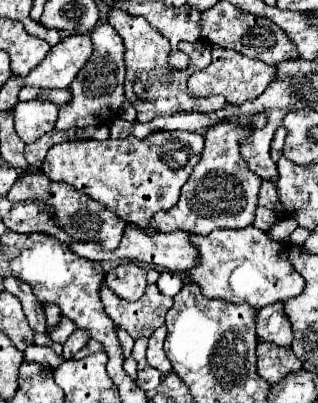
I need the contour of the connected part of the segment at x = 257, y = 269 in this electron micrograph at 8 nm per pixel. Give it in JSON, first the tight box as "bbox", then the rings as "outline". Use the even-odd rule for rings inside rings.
{"bbox":[186,226,302,310],"outline":[[[254,226],[240,230],[214,230],[208,236],[190,234],[190,242],[198,250],[198,262],[186,274],[188,280],[198,284],[202,294],[208,298],[250,304],[260,310],[302,292],[302,276],[294,272],[288,262],[288,246],[270,240],[266,232]]]}

